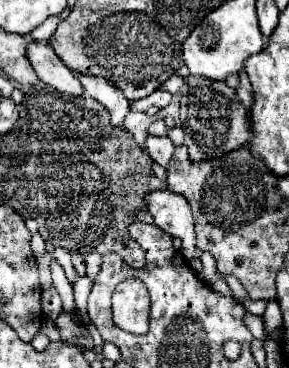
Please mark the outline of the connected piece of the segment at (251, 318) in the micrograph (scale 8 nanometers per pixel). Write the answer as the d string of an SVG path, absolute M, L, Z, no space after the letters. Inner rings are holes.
M248 312L246 318L244 318L244 322L246 322L246 326L248 326L248 330L252 332L254 338L258 338L260 342L266 342L268 334L266 334L266 324L264 324L262 316L254 316L254 314Z

